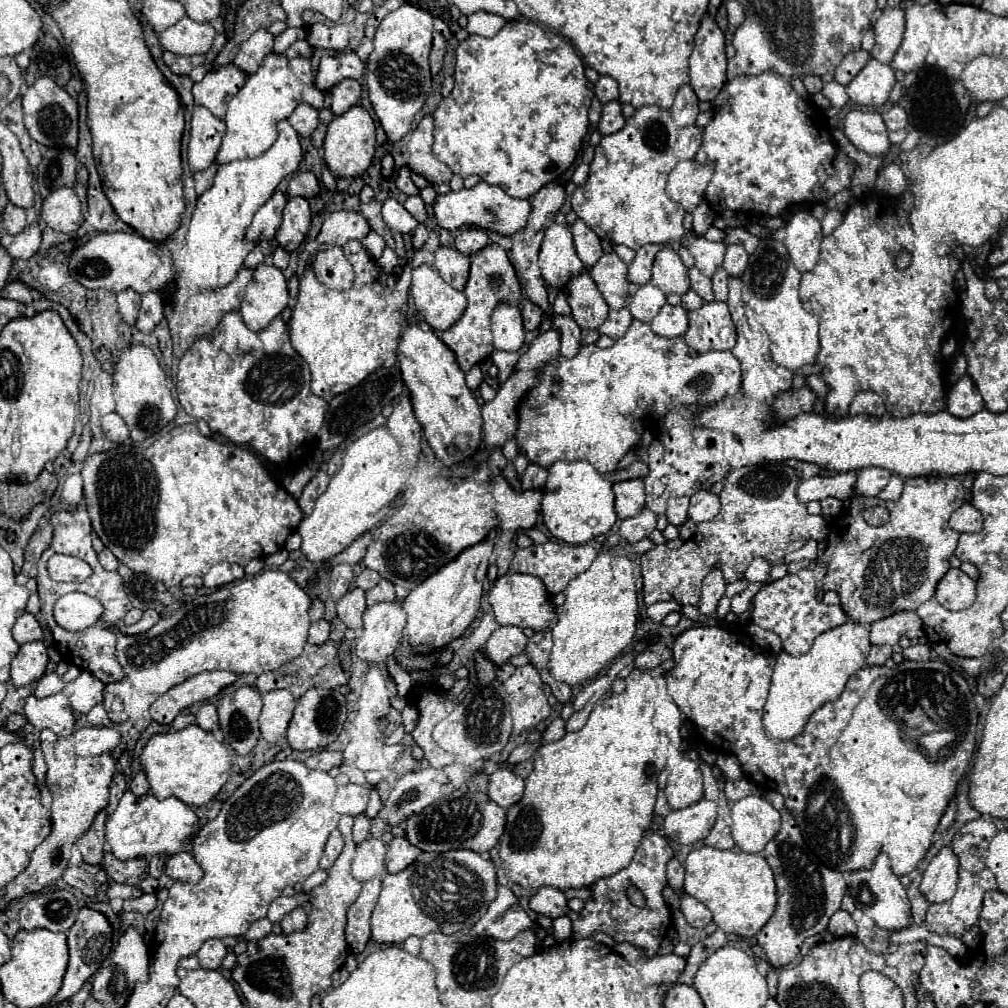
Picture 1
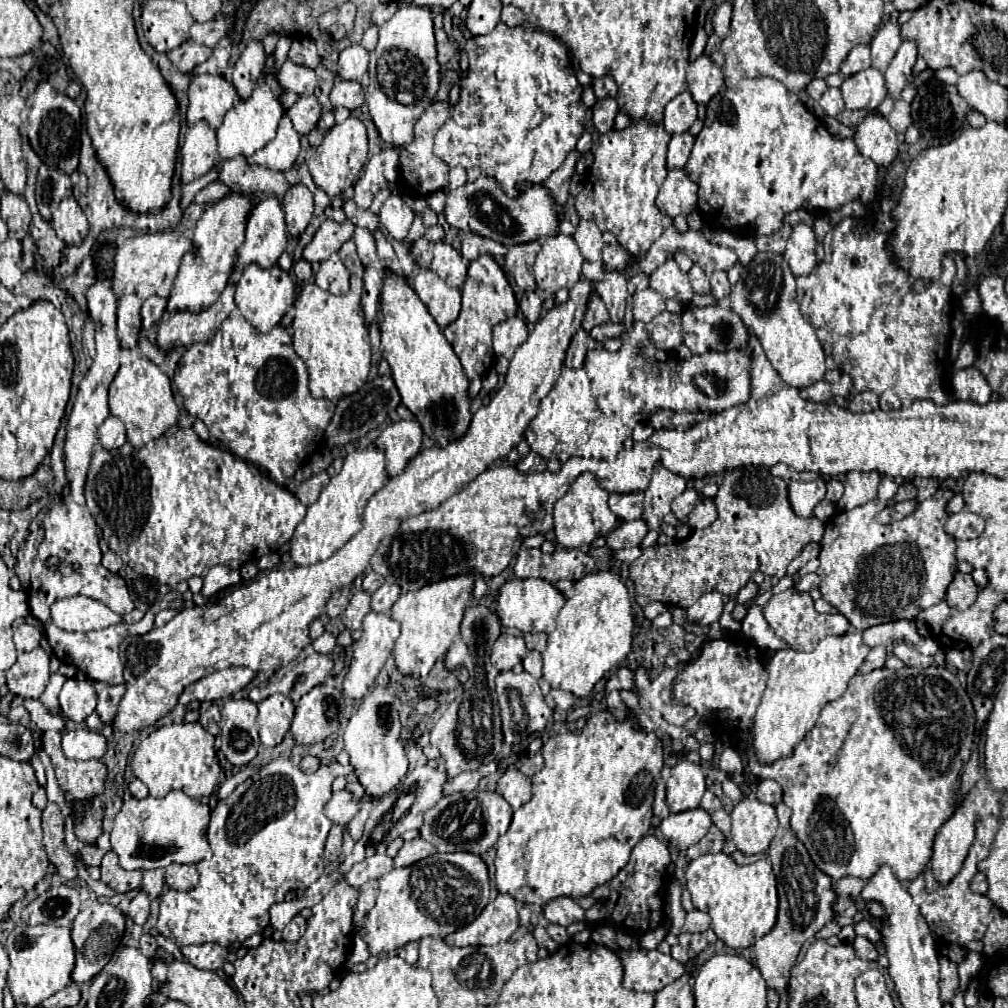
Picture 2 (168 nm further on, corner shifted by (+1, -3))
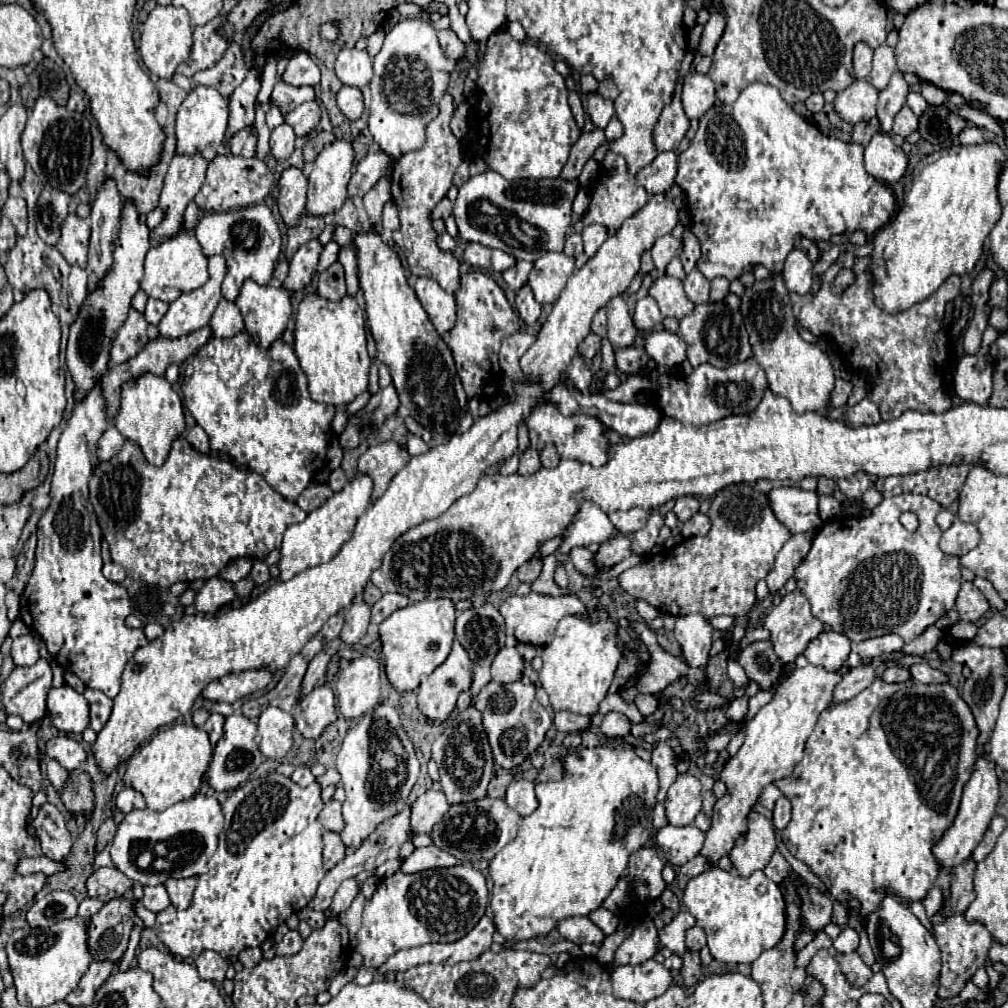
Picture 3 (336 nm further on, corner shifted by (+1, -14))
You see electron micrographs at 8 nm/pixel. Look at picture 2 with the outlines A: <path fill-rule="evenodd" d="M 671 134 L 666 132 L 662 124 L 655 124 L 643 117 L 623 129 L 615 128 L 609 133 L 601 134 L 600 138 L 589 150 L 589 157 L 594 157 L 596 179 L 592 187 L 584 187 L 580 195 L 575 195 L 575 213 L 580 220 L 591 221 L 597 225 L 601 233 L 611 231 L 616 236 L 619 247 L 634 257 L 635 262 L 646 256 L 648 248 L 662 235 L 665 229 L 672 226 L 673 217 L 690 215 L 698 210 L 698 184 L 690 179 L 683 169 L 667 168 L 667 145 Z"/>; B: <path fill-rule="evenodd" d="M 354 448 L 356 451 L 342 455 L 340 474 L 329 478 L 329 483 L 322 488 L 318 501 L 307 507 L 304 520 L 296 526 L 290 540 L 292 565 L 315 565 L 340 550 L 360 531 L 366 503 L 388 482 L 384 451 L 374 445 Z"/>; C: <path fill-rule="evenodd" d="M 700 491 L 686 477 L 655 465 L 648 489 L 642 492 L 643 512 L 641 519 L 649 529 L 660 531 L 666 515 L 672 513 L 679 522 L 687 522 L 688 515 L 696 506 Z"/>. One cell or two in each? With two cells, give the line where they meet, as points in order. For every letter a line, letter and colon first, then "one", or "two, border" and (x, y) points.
A: two, border (667, 168), (653, 203), (662, 212), (672, 217)
B: one
C: two, border (690, 487), (686, 488), (671, 502), (671, 512)

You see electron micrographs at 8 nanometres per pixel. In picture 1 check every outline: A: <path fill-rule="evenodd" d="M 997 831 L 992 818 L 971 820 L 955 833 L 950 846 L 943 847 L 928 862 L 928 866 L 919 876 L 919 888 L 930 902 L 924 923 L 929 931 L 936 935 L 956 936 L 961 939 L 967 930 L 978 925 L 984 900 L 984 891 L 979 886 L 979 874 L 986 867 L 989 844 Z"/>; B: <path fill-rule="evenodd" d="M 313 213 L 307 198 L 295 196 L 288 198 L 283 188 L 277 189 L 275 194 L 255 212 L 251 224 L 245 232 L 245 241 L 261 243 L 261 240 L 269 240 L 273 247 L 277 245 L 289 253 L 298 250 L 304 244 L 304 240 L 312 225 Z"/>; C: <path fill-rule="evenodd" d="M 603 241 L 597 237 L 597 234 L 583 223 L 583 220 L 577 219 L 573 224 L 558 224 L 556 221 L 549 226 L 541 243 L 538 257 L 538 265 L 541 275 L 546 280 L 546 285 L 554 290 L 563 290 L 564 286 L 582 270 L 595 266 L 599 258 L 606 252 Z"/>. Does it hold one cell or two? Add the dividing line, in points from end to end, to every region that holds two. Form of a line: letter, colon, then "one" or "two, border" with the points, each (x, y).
A: two, border (949, 846), (958, 860), (957, 886), (954, 894), (948, 899), (932, 901), (930, 903)
B: two, border (288, 198), (282, 207), (281, 221), (275, 232), (278, 244)
C: two, border (570, 225), (574, 249), (584, 268)

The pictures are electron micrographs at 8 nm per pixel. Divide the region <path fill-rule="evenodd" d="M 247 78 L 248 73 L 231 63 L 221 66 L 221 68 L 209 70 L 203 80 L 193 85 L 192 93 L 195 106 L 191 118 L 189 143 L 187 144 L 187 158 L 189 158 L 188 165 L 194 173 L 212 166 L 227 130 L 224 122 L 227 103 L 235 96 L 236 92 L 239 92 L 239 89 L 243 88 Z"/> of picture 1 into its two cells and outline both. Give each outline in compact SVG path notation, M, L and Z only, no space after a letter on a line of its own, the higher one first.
M232 63L209 70L203 80L193 85L195 105L208 108L217 118L224 119L227 103L243 88L247 78L248 73Z
M200 105L193 108L187 144L188 165L194 173L212 166L226 133L224 119Z

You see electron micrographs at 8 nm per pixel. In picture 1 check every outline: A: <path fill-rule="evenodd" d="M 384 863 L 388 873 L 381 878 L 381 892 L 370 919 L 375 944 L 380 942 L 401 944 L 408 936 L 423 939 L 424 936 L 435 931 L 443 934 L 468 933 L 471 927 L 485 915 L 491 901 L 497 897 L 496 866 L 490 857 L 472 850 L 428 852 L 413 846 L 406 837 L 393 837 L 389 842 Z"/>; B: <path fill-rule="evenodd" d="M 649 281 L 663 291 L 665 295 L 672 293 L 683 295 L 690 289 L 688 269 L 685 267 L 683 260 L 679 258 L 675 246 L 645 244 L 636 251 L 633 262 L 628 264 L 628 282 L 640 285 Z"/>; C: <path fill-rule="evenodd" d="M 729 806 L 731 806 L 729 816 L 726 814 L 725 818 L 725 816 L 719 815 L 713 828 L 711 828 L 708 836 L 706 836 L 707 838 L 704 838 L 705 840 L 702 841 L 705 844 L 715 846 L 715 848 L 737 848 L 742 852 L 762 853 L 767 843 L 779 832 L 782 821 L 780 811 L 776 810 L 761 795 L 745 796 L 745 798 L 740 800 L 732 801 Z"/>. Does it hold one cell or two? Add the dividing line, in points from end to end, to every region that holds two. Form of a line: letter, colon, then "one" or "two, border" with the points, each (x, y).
A: two, border (421, 850), (403, 869), (388, 873)
B: two, border (665, 246), (656, 254), (652, 261), (651, 280)
C: two, border (726, 817), (730, 834), (736, 847)

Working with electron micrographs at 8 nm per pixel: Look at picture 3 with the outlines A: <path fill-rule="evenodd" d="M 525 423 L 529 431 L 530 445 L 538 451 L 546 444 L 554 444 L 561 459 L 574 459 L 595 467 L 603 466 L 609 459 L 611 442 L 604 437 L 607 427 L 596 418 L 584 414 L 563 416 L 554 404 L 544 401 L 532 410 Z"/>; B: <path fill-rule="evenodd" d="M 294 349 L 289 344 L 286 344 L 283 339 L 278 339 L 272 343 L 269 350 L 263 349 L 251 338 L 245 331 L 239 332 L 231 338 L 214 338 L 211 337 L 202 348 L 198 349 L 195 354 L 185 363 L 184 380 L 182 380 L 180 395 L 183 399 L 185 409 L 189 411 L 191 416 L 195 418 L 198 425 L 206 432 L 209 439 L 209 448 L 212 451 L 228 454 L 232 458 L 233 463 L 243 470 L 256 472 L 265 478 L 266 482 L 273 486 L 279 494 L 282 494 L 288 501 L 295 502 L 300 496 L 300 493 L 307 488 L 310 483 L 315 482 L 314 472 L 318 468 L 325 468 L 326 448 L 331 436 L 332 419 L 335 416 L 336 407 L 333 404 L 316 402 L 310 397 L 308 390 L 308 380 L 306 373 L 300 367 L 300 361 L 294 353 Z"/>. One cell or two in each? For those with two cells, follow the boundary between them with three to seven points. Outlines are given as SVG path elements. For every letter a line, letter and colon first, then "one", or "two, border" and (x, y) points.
A: one
B: one

